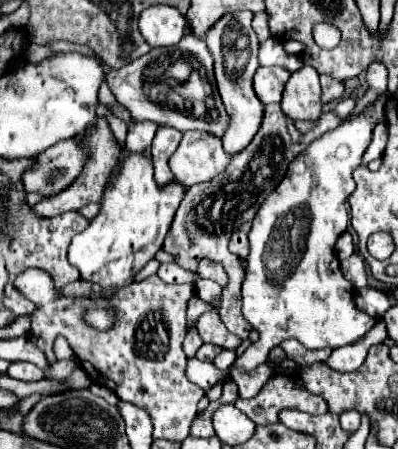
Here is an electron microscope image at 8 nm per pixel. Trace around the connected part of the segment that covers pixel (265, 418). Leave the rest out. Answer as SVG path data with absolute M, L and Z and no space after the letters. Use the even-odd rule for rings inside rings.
M274 376L256 398L236 400L234 406L258 426L276 424L278 412L284 408L296 408L306 414L328 412L328 406L322 396L314 396L308 390L298 388L288 376Z

